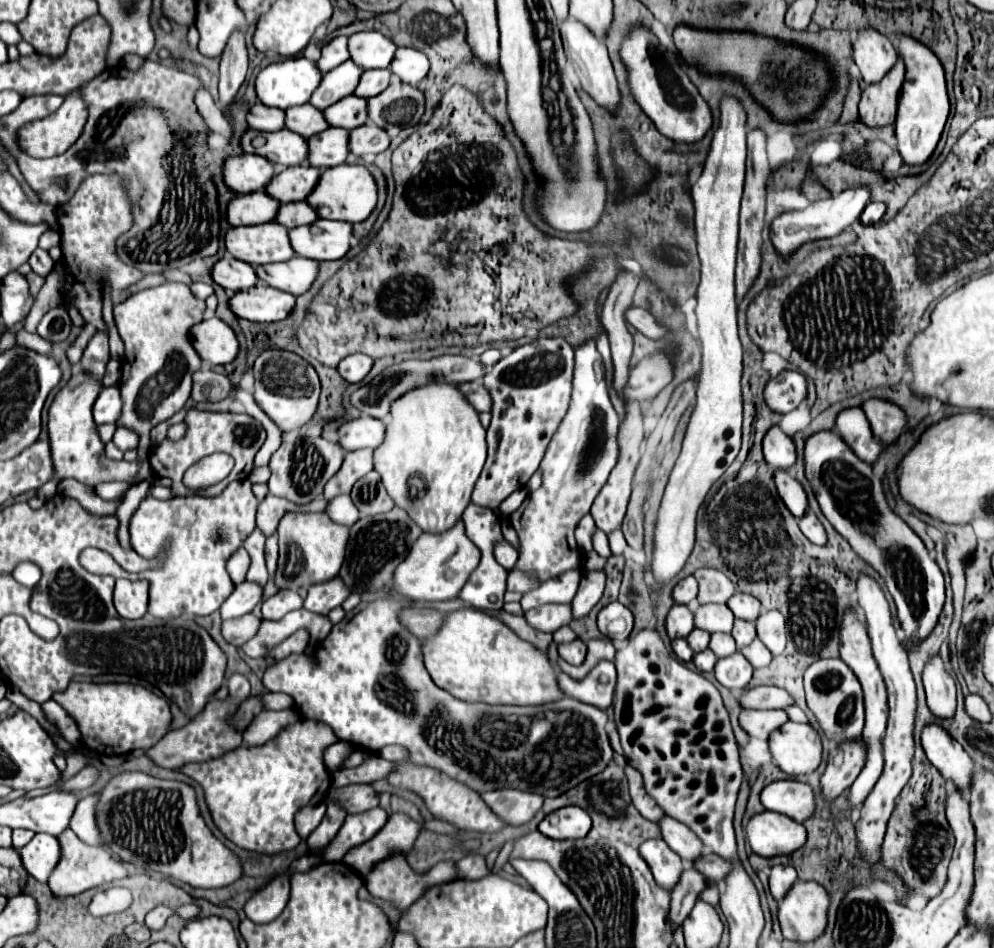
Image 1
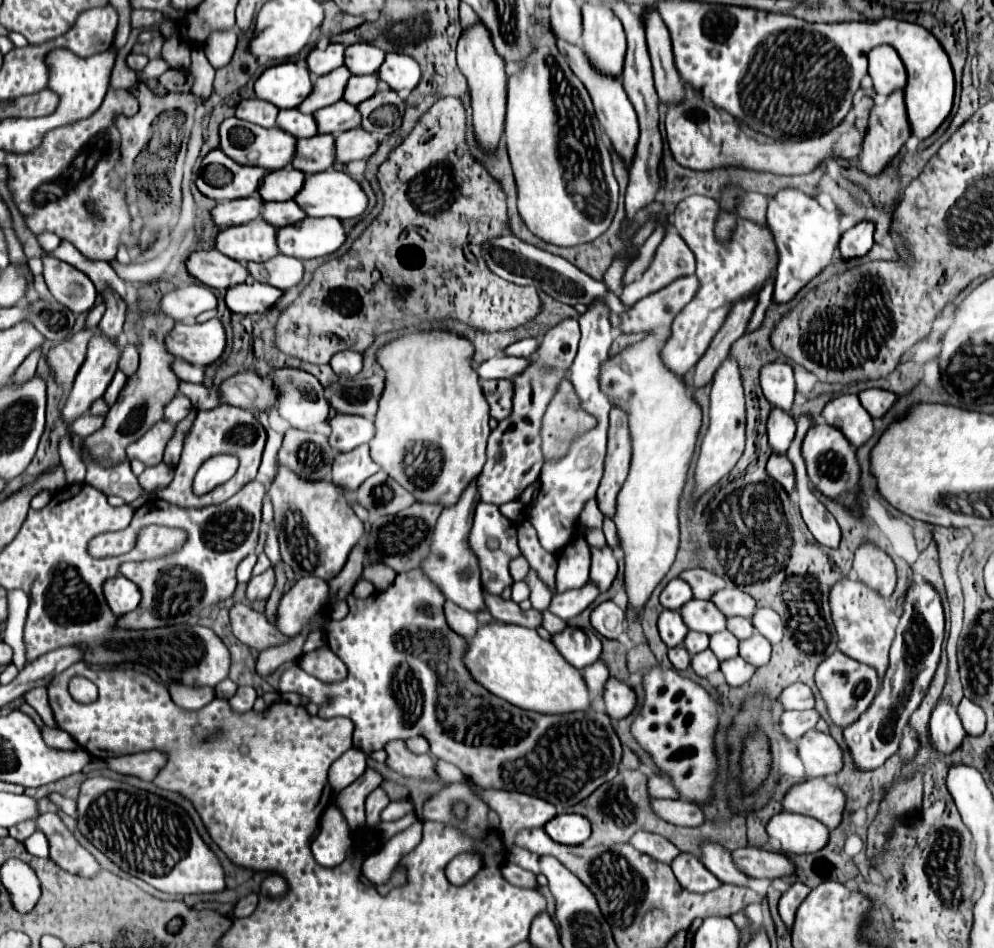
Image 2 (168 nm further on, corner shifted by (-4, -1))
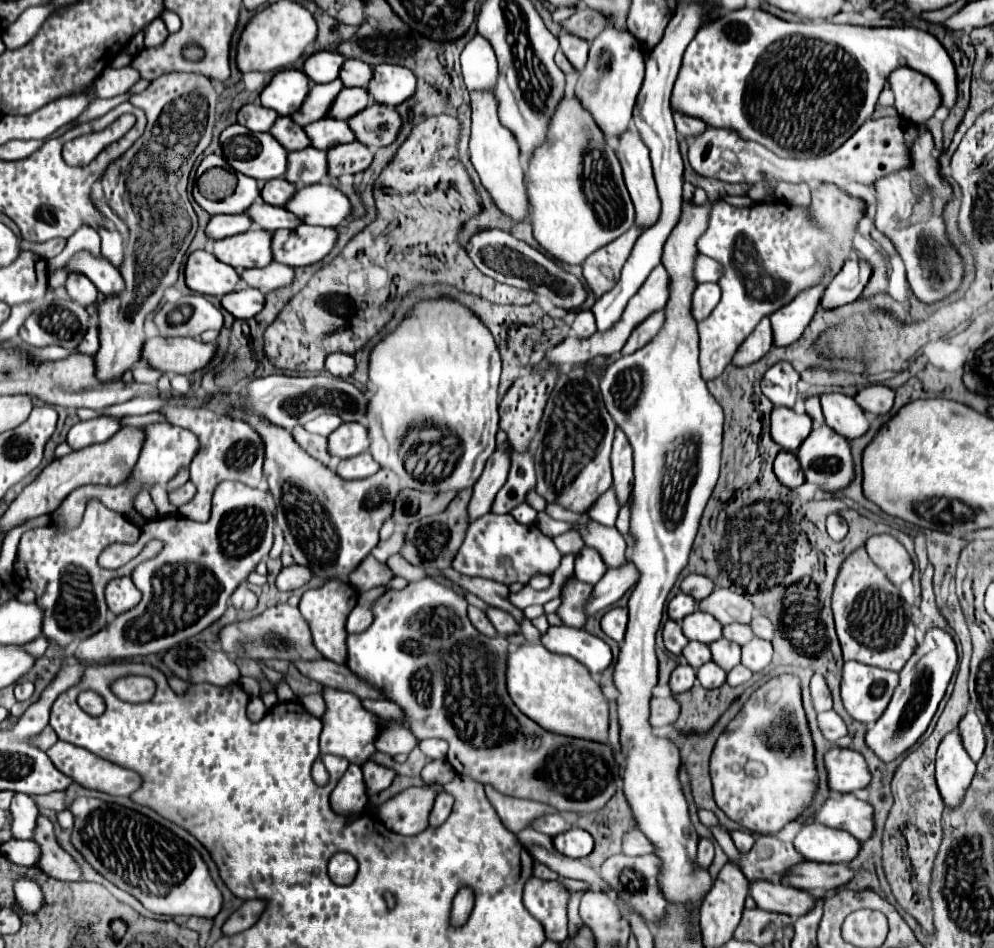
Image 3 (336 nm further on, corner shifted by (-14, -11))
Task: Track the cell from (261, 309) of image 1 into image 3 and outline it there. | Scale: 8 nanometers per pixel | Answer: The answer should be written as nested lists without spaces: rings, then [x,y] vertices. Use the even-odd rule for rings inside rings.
[[[244,287],[240,291],[224,295],[220,299],[220,303],[236,319],[250,319],[250,317],[254,317],[254,315],[258,315],[262,311],[262,307],[264,307],[264,293],[260,293],[258,289]]]

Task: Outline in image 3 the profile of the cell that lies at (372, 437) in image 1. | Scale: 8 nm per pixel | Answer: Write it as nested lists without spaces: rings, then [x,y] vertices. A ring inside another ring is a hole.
[[[342,423],[328,437],[328,451],[336,459],[356,457],[368,451],[368,447],[370,447],[368,429],[360,423]]]

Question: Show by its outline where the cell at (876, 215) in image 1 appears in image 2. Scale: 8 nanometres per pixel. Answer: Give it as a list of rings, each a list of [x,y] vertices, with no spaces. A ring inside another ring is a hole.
[[[860,221],[858,225],[854,225],[852,229],[848,229],[842,239],[840,239],[840,253],[844,259],[850,259],[850,257],[862,257],[870,251],[874,239],[872,239],[872,233],[874,233],[874,223],[872,221]]]

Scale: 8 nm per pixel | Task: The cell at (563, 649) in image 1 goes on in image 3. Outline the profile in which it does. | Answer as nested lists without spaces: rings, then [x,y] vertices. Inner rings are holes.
[[[566,625],[550,627],[542,635],[542,645],[552,653],[574,657],[586,665],[590,673],[602,673],[612,661],[610,647],[584,629],[572,629]]]

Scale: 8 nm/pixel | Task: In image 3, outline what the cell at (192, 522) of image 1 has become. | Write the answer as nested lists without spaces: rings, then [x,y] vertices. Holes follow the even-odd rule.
[[[224,481],[218,485],[212,501],[212,517],[206,523],[188,521],[182,515],[160,517],[142,527],[142,535],[134,545],[110,545],[100,555],[100,565],[116,569],[136,557],[148,541],[164,541],[162,551],[132,571],[134,585],[142,591],[136,609],[114,617],[104,629],[90,635],[76,647],[76,657],[82,661],[126,659],[168,651],[170,647],[198,635],[214,623],[228,607],[234,589],[248,577],[250,571],[272,549],[274,517],[268,507],[268,493],[246,487],[242,483]],[[156,581],[156,605],[154,601]],[[204,603],[204,607],[202,607]],[[204,609],[204,611],[202,611]],[[190,613],[198,615],[190,615]],[[196,619],[196,621],[194,621]]]

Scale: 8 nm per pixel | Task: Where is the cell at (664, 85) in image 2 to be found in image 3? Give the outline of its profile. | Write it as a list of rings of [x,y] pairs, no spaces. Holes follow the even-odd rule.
[[[674,113],[674,123],[676,123],[676,131],[680,137],[684,137],[686,141],[692,139],[694,135],[702,135],[706,131],[706,123],[700,121],[700,119],[692,119],[692,117],[686,117],[686,115],[680,115],[680,113]]]

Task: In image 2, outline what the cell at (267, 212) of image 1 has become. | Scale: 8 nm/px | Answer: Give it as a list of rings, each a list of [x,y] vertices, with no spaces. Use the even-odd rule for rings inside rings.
[[[244,197],[244,199],[232,199],[232,201],[222,201],[214,207],[212,217],[220,229],[232,227],[232,225],[244,225],[260,217],[264,207],[262,197]]]

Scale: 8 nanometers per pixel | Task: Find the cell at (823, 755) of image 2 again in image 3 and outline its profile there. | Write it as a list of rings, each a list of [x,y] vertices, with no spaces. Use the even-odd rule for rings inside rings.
[[[832,747],[826,753],[828,783],[836,793],[852,793],[870,785],[870,769],[864,757],[854,749]]]

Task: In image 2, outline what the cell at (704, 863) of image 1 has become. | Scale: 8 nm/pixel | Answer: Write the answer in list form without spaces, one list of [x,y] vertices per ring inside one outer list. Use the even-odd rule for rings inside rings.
[[[758,847],[732,851],[732,861],[744,875],[756,877],[756,879],[762,879],[762,877],[774,879],[774,877],[790,875],[794,871],[794,865],[784,855],[768,853]]]

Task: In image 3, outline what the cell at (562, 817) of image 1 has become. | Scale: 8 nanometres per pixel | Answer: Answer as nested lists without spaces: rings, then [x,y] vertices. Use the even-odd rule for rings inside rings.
[[[572,827],[570,831],[556,835],[552,839],[552,845],[560,855],[566,855],[566,857],[572,857],[572,859],[580,859],[580,857],[590,855],[590,851],[594,849],[594,839],[584,829]]]

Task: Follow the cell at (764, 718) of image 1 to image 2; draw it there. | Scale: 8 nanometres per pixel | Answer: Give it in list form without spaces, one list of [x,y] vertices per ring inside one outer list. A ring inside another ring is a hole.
[[[810,709],[810,711],[784,711],[782,717],[780,717],[780,729],[790,741],[796,741],[806,731],[814,729],[816,721],[818,721],[818,711],[816,709]]]

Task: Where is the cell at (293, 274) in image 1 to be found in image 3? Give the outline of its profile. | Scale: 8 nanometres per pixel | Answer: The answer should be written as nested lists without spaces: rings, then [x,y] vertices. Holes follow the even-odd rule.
[[[272,261],[264,269],[244,269],[240,273],[240,279],[248,287],[254,287],[254,289],[260,289],[262,293],[268,293],[272,289],[290,285],[294,279],[294,269]]]

